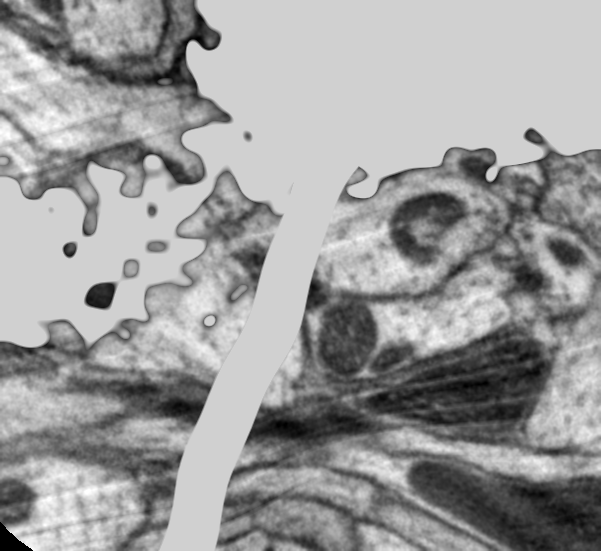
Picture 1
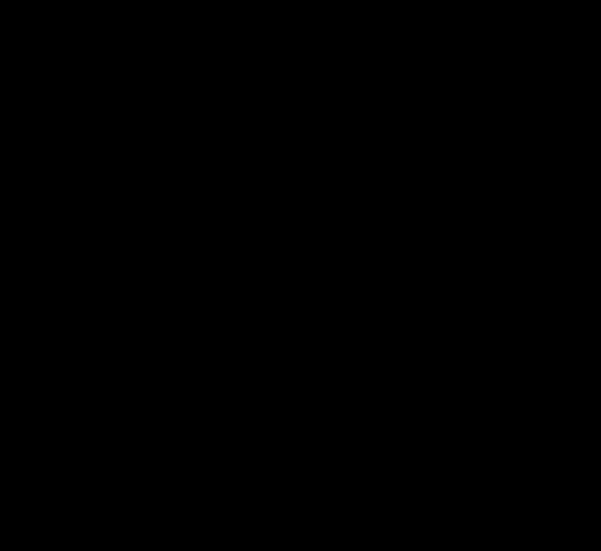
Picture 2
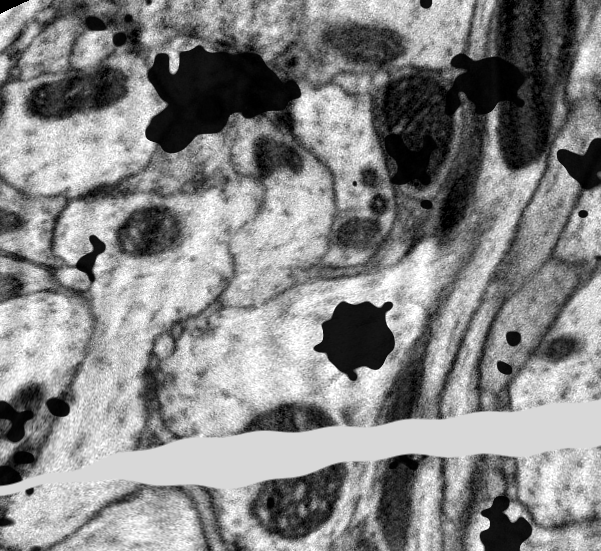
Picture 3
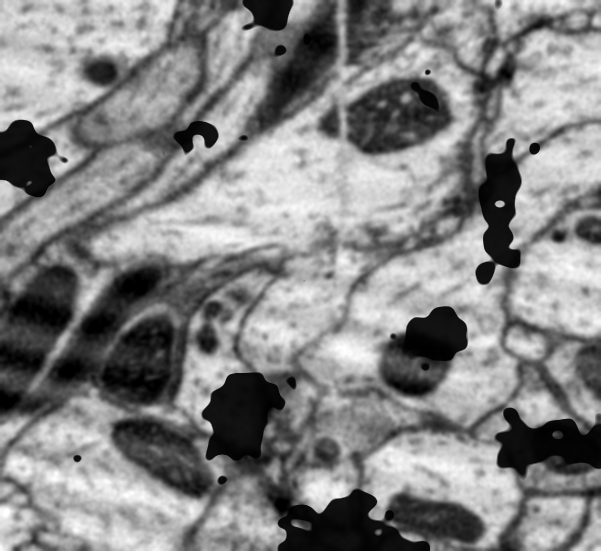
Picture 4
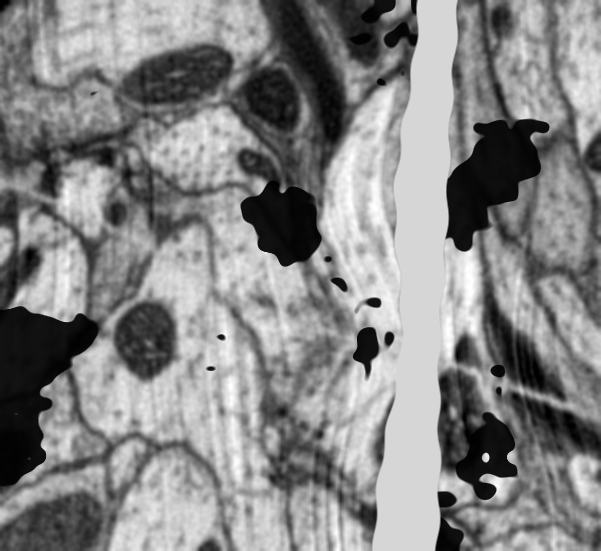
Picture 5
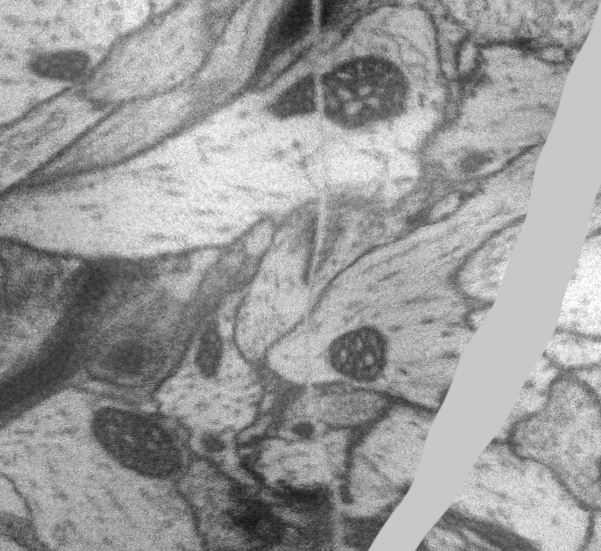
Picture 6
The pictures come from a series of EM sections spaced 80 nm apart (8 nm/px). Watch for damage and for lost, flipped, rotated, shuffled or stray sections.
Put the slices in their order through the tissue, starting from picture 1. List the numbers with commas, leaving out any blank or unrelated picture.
1, 3, 4, 5, 6

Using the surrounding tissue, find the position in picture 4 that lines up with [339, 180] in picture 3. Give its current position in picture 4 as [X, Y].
[234, 343]

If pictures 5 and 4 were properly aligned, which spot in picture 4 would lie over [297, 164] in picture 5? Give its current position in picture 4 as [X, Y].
[185, 301]

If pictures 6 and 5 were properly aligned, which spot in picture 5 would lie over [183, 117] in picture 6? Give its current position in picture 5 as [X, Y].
[498, 239]

